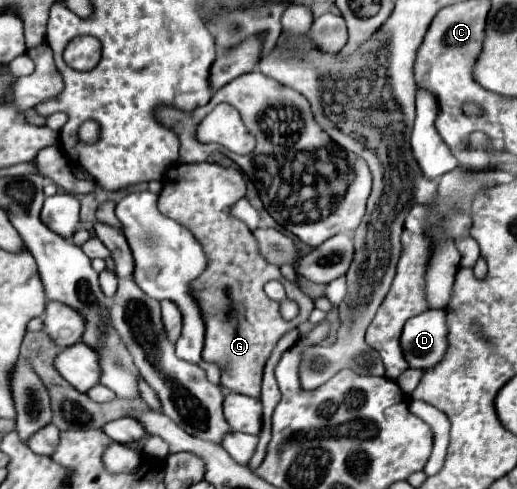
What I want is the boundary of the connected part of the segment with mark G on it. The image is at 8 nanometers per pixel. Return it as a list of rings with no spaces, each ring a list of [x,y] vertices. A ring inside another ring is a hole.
[[[176,164],[164,176],[164,188],[158,198],[160,212],[180,224],[184,224],[194,238],[202,244],[208,256],[206,272],[192,282],[194,296],[200,302],[206,322],[206,342],[202,358],[222,366],[222,386],[246,396],[260,396],[262,370],[276,346],[276,342],[298,324],[306,322],[314,304],[292,282],[288,282],[278,266],[272,266],[258,250],[256,238],[244,222],[230,216],[232,204],[246,194],[244,176],[234,168],[220,164]],[[278,280],[286,288],[288,300],[294,300],[300,308],[294,320],[280,316],[280,304],[270,300],[264,292],[264,284]]]

